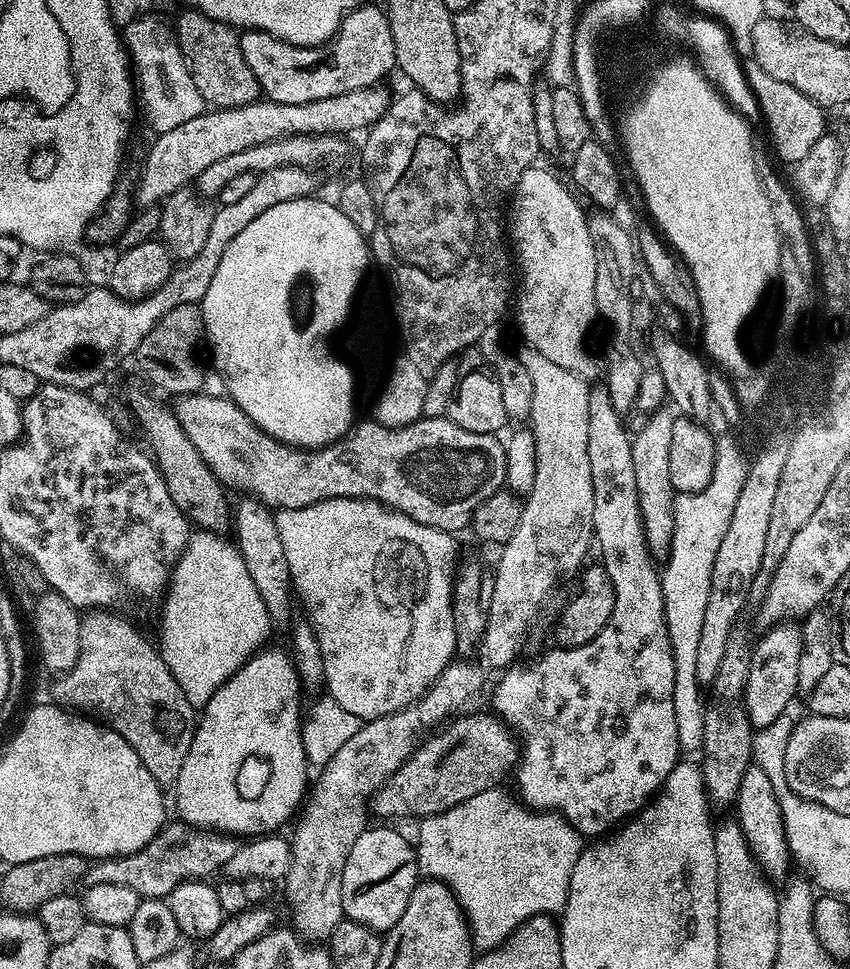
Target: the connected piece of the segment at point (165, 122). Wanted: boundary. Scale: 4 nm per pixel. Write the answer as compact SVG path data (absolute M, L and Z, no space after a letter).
M154 15L139 16L123 25L122 39L134 69L142 116L148 119L153 133L159 134L166 130L175 130L177 126L190 122L190 118L198 118L206 111L206 105L202 94L198 94L198 86L194 86L194 78L190 78L190 70L180 49L173 21Z

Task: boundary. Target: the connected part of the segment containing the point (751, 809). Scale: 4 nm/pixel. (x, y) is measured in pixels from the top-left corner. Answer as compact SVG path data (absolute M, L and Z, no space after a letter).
M755 766L746 770L746 778L742 778L742 786L736 795L734 811L737 812L735 815L738 817L740 829L746 834L750 850L756 855L764 875L773 882L779 882L788 872L790 851L786 818L780 809L778 788L770 782L770 774L766 774L766 770Z

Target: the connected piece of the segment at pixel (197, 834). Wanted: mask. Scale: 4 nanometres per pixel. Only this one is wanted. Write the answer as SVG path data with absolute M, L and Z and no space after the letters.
M183 822L175 823L165 823L160 833L134 854L111 856L108 860L89 863L83 883L87 886L127 886L143 899L163 900L183 880L208 878L211 872L223 869L241 846L241 841L227 832L213 832L207 828L193 828L191 824Z

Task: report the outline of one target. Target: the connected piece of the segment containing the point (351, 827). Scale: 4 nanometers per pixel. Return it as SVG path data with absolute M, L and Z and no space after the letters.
M527 346L521 349L520 361L526 366L526 374L530 374L530 382L534 382L530 431L536 443L536 473L534 486L523 501L517 529L499 549L500 561L492 576L488 621L478 645L480 664L449 664L413 704L394 714L361 723L358 734L349 738L338 754L319 769L320 777L317 780L315 777L314 787L295 821L296 833L290 836L294 876L300 887L288 892L292 903L290 924L309 942L327 941L334 926L345 919L342 870L346 870L346 858L350 858L354 842L358 842L364 829L369 827L370 798L412 755L414 745L425 733L461 711L459 708L483 686L484 672L491 668L504 670L513 663L512 658L519 652L532 619L540 612L540 603L555 590L563 576L575 573L585 563L588 544L590 548L593 543L594 486L590 478L590 454L586 450L586 438L590 434L589 383L550 362L546 354L538 354L538 350Z

